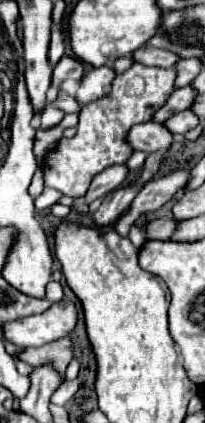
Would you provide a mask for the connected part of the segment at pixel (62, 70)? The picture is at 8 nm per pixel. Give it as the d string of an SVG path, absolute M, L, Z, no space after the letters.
M63 56L53 70L53 88L59 90L65 78L81 80L83 78L83 62L77 62L77 58L73 58L73 56Z

